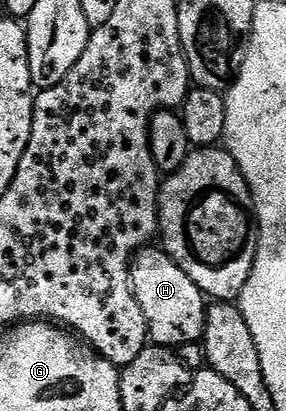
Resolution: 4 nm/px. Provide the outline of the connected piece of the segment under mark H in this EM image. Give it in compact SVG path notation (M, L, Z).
M158 245L144 246L131 259L131 291L147 321L147 337L154 345L180 348L202 339L208 299Z

